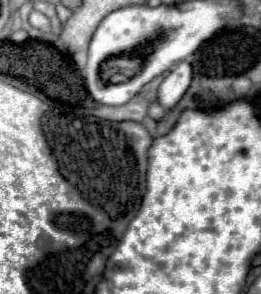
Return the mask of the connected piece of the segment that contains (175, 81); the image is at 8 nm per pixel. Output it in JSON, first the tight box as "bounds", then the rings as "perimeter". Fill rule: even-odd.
{"bounds":[157,62,191,110],"perimeter":[[[179,62],[161,82],[159,92],[157,92],[157,102],[163,108],[171,110],[183,98],[189,84],[191,84],[191,66],[189,62]]]}

